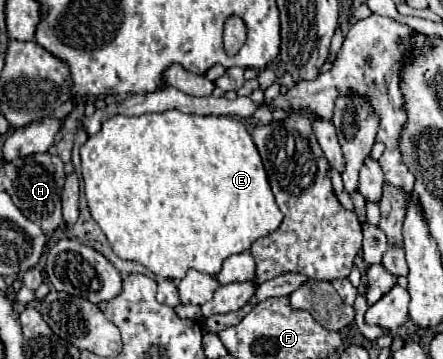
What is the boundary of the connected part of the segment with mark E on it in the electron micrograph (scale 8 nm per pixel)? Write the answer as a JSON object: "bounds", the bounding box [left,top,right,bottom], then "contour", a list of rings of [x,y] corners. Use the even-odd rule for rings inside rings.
{"bounds":[81,110,283,282],"contour":[[[179,110],[155,112],[155,114],[143,114],[143,116],[121,116],[119,114],[119,116],[105,120],[103,128],[97,134],[89,136],[89,140],[81,146],[81,162],[83,162],[85,198],[87,198],[91,216],[99,224],[103,234],[107,236],[113,252],[123,260],[143,264],[147,270],[151,270],[153,274],[157,274],[161,278],[179,282],[185,278],[185,272],[189,268],[195,268],[201,274],[215,276],[215,274],[219,274],[225,258],[249,250],[257,238],[263,238],[265,234],[271,234],[273,230],[277,230],[283,220],[283,214],[275,204],[275,198],[273,198],[265,168],[261,162],[261,156],[257,152],[257,146],[255,146],[251,134],[247,132],[247,128],[243,126],[243,122],[235,120],[231,116],[195,116],[195,114],[181,114]]]}

